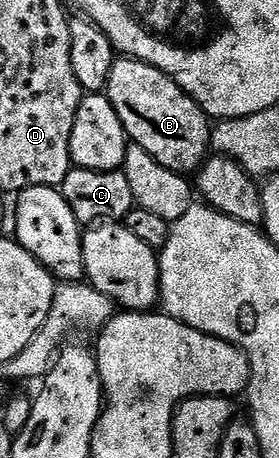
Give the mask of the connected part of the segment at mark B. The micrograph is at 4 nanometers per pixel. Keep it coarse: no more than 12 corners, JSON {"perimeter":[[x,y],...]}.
{"perimeter":[[121,56],[106,96],[131,144],[192,175],[210,118],[158,67]]}

